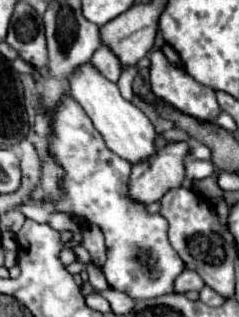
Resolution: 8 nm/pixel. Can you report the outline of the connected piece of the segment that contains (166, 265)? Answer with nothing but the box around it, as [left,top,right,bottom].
[50,98,186,300]

